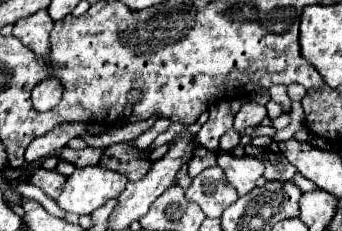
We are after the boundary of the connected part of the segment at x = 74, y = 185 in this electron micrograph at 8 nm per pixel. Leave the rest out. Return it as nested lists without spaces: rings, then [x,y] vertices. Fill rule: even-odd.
[[[98,165],[76,169],[68,177],[56,203],[66,213],[92,215],[92,211],[102,207],[106,201],[120,197],[126,183],[128,179],[120,173],[100,169]]]

